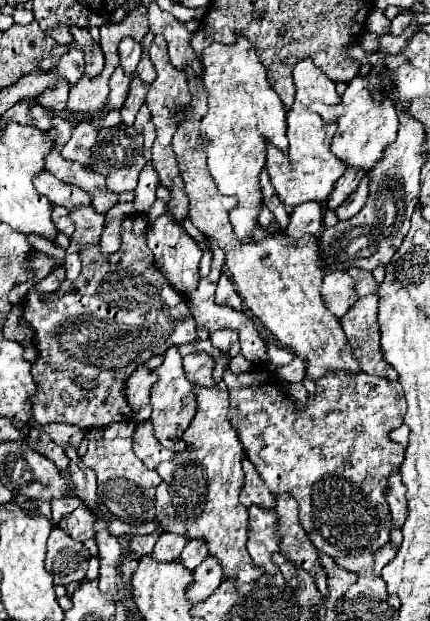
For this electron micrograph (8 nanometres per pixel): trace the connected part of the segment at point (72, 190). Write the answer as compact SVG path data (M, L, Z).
M42 170L40 174L36 174L34 186L52 204L60 204L60 206L66 206L66 208L72 208L72 206L78 206L78 204L82 204L82 206L90 204L90 196L84 190L58 180L48 170Z

